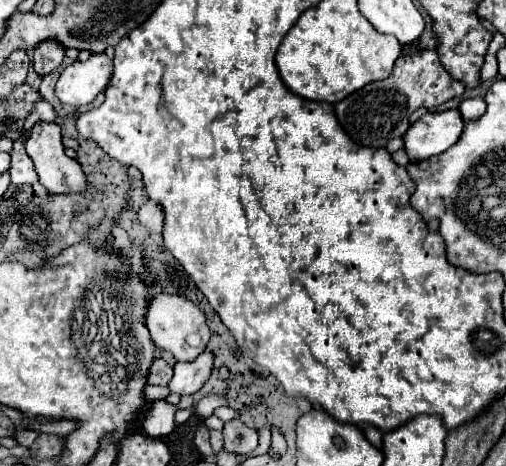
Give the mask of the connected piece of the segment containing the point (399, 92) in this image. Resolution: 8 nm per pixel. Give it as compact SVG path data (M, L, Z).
M435 49L419 51L415 55L401 55L393 67L393 73L385 81L369 83L343 101L335 103L335 115L345 133L359 145L385 147L389 139L401 137L409 127L409 113L419 107L435 107L457 95L463 95L465 85L449 77L439 63Z

